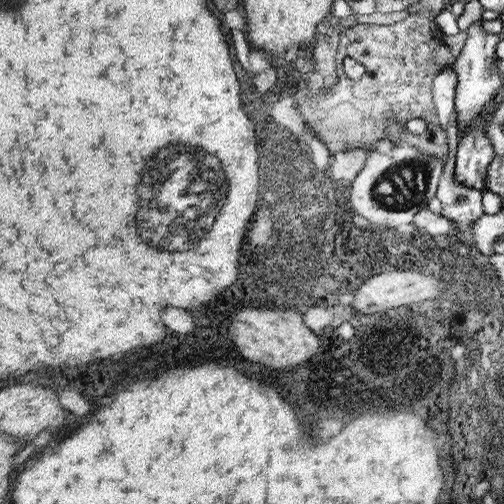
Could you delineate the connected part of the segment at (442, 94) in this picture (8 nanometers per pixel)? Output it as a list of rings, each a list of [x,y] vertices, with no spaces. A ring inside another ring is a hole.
[[[446,69],[432,81],[432,98],[435,104],[437,122],[443,130],[448,127],[450,115],[455,111],[455,90],[457,74],[453,69]]]

